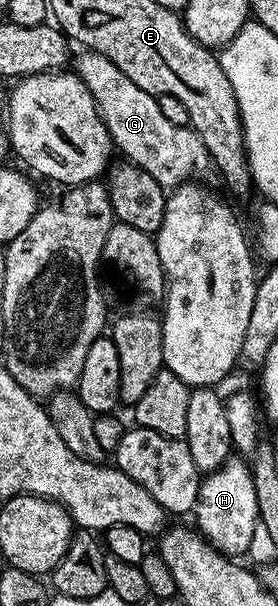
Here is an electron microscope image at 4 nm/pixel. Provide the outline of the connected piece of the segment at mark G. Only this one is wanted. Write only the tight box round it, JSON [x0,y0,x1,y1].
[72,50,208,189]

